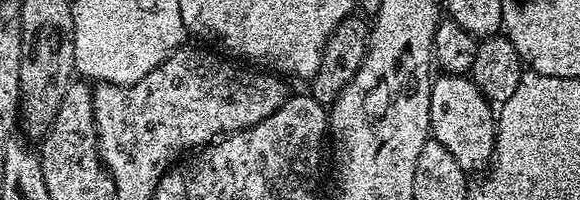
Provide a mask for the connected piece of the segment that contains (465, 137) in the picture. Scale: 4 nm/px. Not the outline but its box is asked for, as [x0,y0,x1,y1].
[431,73,497,172]

